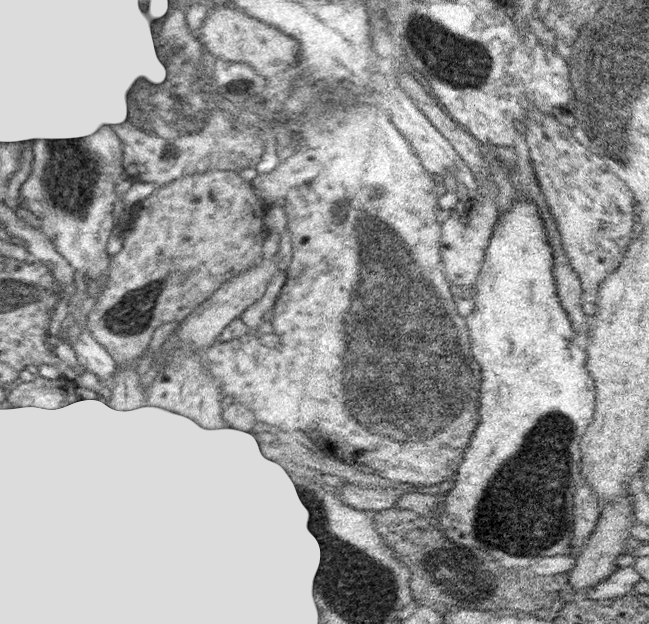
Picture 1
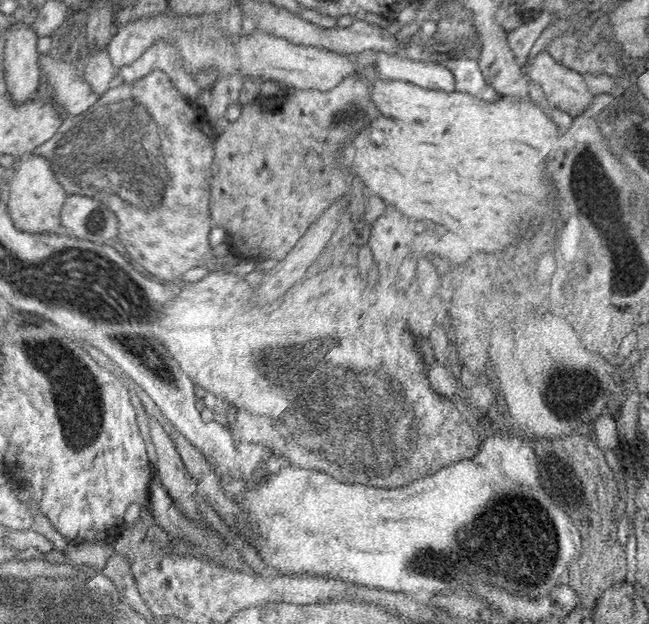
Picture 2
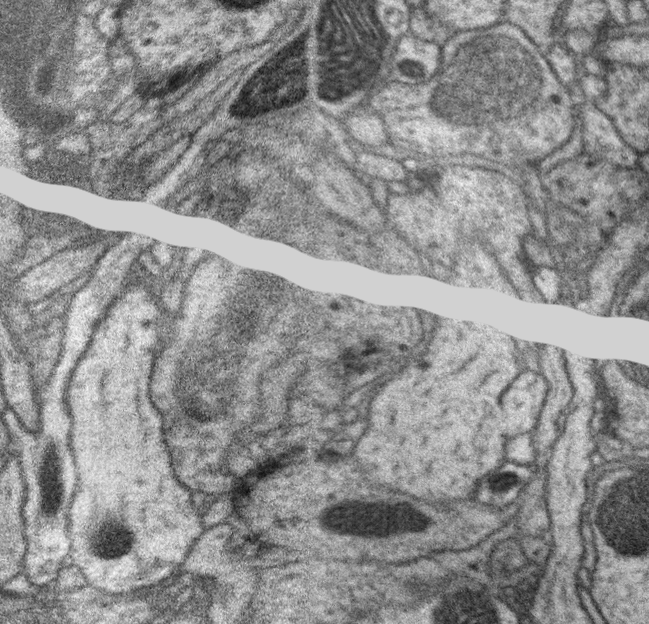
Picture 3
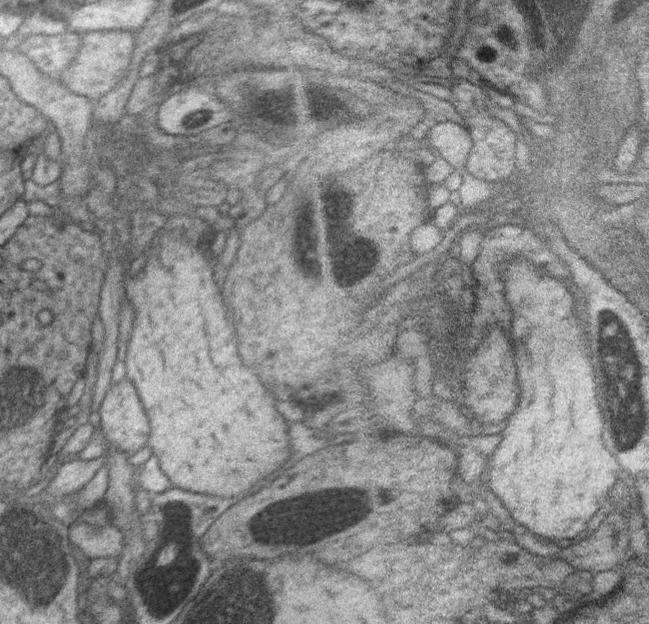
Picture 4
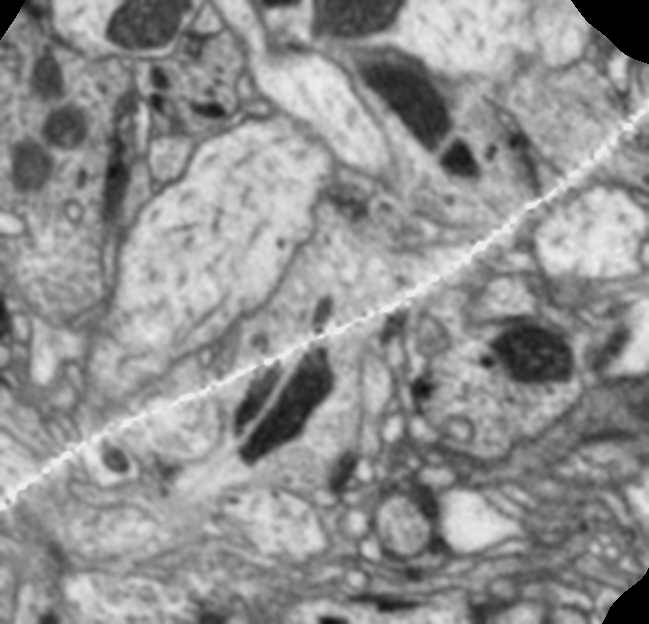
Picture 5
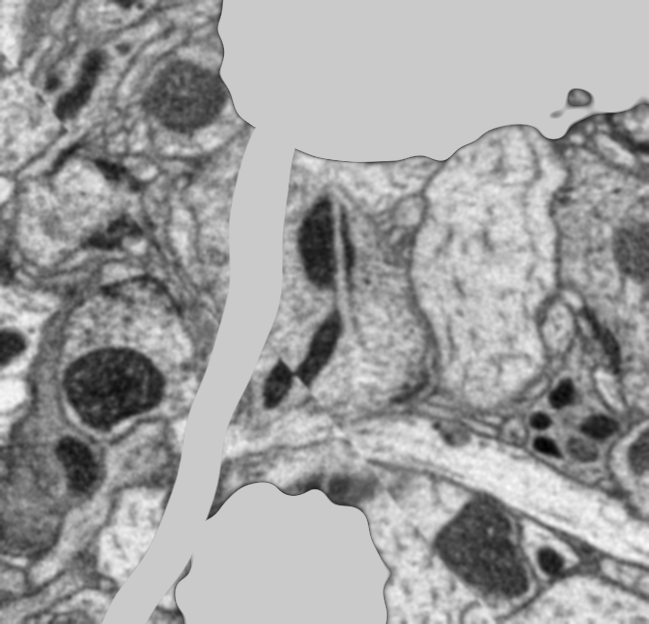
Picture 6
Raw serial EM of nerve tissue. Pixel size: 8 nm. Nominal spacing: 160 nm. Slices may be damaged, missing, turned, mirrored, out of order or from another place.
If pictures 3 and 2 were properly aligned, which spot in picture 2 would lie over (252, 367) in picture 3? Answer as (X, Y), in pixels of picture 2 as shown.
(350, 379)

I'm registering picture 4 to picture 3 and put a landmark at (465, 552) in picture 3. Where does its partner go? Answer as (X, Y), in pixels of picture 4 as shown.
(213, 574)

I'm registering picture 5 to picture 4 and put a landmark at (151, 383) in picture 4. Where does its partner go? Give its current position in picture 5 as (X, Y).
(199, 180)

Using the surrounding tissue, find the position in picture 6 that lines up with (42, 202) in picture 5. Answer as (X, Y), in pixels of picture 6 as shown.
(635, 245)

